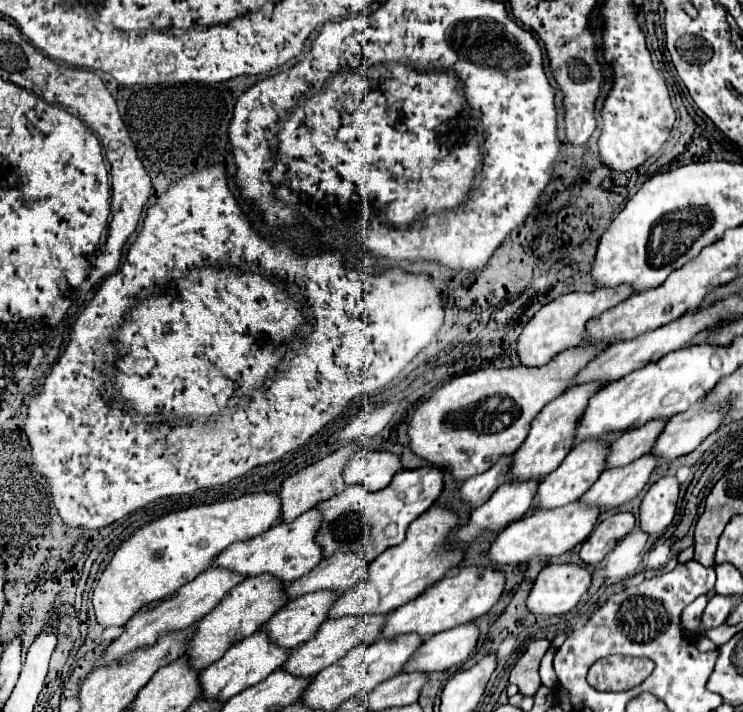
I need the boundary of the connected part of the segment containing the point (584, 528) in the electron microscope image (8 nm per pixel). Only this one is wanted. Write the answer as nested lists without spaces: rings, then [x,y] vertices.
[[[573,501],[573,503],[553,509],[553,511],[535,509],[533,515],[527,515],[515,523],[511,523],[505,531],[499,533],[499,537],[495,539],[495,543],[489,549],[489,557],[499,565],[527,563],[533,557],[559,557],[589,537],[599,515],[601,515],[601,511],[597,511],[597,507],[585,507],[585,503],[581,503],[581,501]]]

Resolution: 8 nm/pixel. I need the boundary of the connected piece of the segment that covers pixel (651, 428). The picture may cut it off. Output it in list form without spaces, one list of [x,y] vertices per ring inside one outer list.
[[[653,421],[653,423],[645,423],[645,427],[637,427],[637,431],[625,431],[611,445],[607,467],[611,469],[631,463],[633,459],[639,459],[641,455],[649,453],[653,449],[653,443],[657,441],[657,435],[661,435],[661,429],[665,429],[665,423]]]

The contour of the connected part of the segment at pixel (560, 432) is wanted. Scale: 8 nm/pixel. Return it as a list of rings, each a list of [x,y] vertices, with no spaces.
[[[585,383],[581,387],[567,389],[561,397],[553,399],[541,413],[533,419],[531,431],[519,451],[513,455],[513,465],[509,469],[509,479],[543,479],[553,469],[561,465],[565,455],[573,447],[573,431],[577,431],[577,419],[581,419],[581,411],[585,411],[589,399],[599,391],[597,383]]]

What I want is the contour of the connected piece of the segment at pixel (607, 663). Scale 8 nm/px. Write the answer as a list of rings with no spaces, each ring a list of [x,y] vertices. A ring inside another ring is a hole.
[[[611,655],[599,659],[587,675],[587,681],[597,691],[625,691],[639,685],[653,671],[651,659]]]

